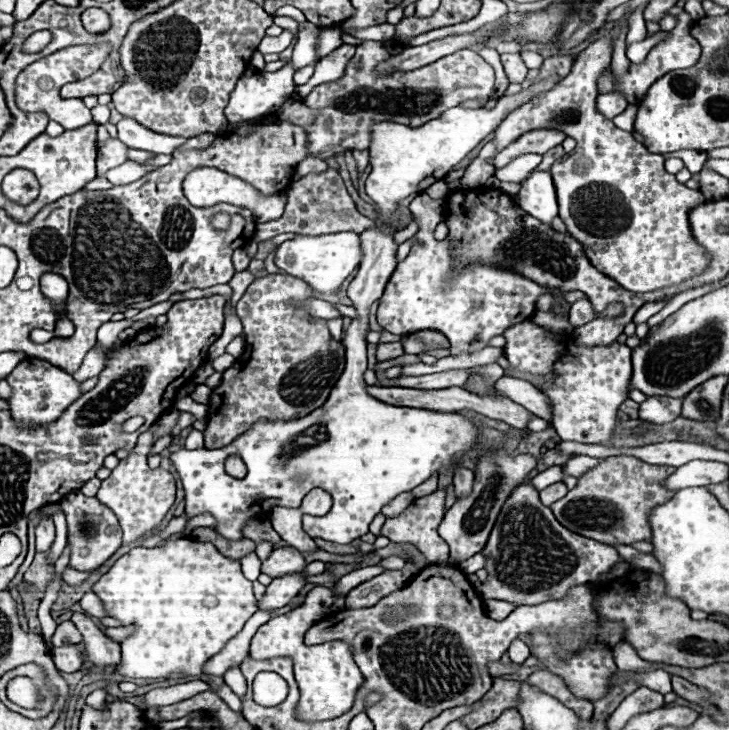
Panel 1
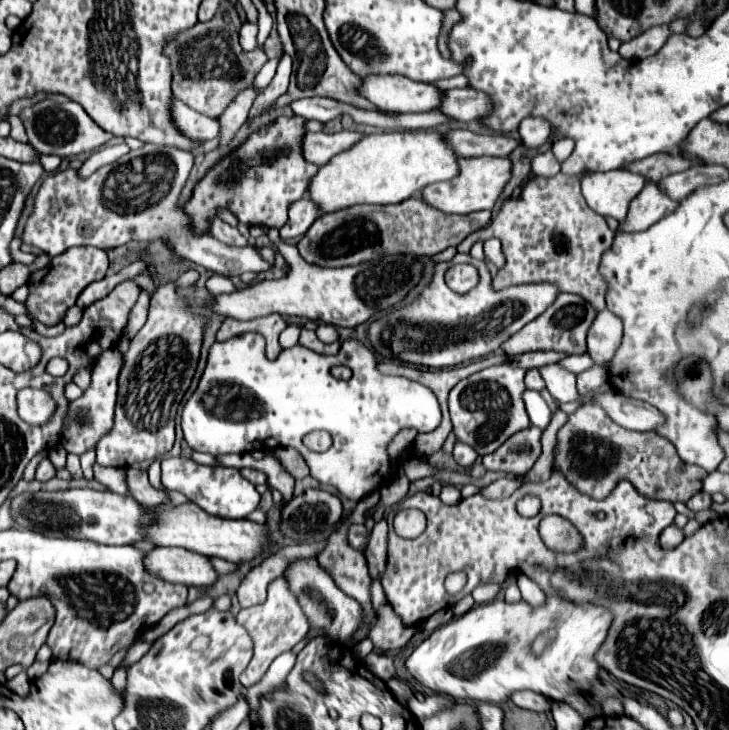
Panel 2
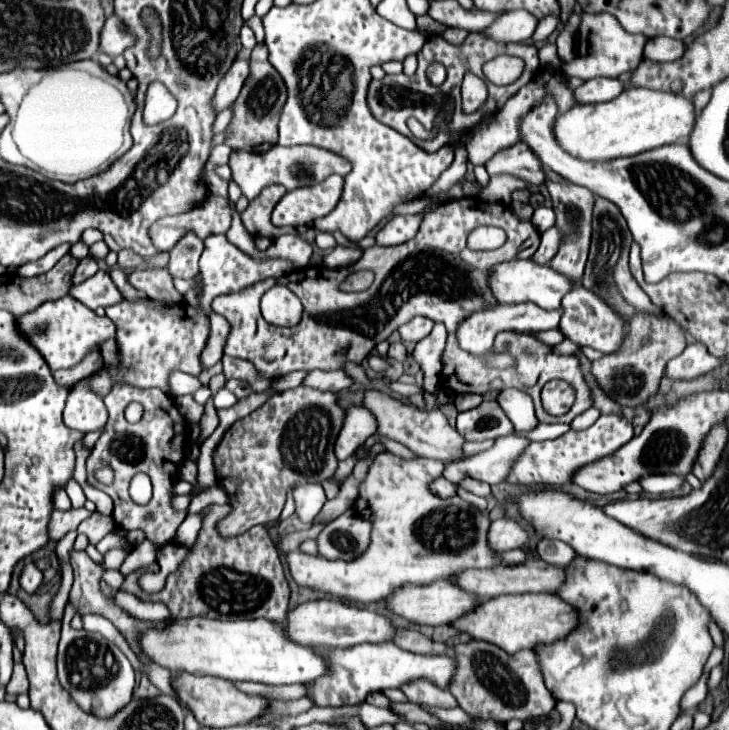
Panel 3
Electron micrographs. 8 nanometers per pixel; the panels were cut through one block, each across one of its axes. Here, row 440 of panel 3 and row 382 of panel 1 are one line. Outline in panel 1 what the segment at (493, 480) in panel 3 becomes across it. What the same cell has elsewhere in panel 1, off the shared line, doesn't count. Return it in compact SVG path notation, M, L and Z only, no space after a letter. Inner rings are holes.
M502 376L500 380L496 380L494 388L500 394L514 400L516 404L530 410L532 414L536 414L540 418L546 418L546 420L552 420L546 396L542 392L538 392L538 388L534 388L530 382L520 380L520 378L512 378L512 376Z

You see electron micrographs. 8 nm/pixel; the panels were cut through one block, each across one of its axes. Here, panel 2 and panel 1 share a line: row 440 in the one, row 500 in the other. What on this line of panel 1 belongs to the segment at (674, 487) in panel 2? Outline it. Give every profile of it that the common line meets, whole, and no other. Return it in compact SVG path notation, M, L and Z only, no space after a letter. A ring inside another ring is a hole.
M610 456L578 478L578 486L552 504L556 520L568 530L604 544L636 544L652 538L650 510L666 504L676 492L662 486L674 468L644 464L634 456Z

